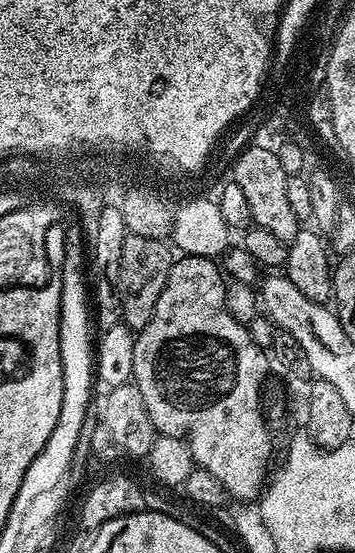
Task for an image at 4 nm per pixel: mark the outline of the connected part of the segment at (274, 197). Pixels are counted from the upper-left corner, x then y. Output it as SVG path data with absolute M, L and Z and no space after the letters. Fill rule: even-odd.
M249 144L236 157L232 165L231 180L242 189L250 207L252 225L257 229L270 231L271 235L285 243L291 243L299 235L302 228L301 218L294 215L290 202L286 196L288 176L284 170L285 162L280 153L263 150L255 144Z

